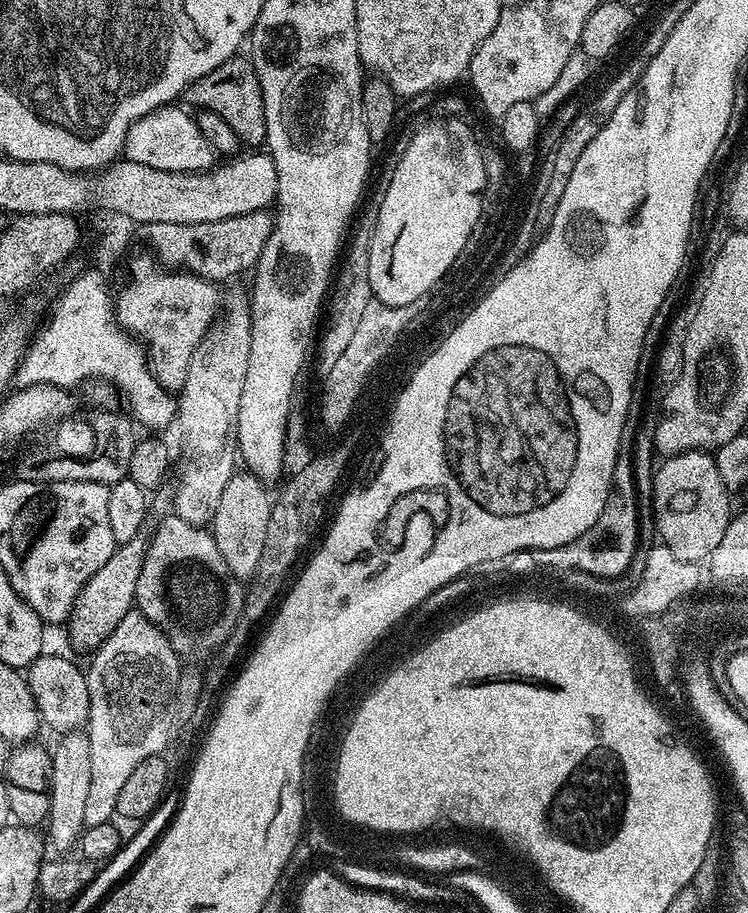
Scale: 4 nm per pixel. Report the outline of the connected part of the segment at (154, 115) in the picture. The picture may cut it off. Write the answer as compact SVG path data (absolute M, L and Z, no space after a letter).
M165 106L155 108L150 114L138 118L134 126L126 134L123 155L129 160L138 162L142 166L154 166L154 170L166 170L167 172L207 172L217 163L218 155L210 142L203 137L202 130L196 124L191 111L176 108L180 106Z

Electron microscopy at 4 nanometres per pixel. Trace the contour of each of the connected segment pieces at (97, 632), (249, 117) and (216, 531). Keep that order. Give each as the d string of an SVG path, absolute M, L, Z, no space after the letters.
M143 535L130 538L128 544L121 544L116 553L82 586L78 598L72 607L72 614L66 621L68 628L68 640L80 652L91 653L99 648L106 638L122 622L125 614L133 611L136 603L136 587L138 586L138 574L142 574L142 562L148 552L148 540Z
M232 57L222 66L215 67L210 74L195 80L187 88L184 100L190 104L189 107L218 114L230 125L243 145L260 146L264 144L266 132L265 102L262 101L261 83L258 82L257 72L251 61L242 57Z
M247 470L237 471L226 482L226 490L222 490L222 498L218 498L218 510L212 515L210 531L222 558L226 558L226 566L242 582L253 579L258 570L262 553L262 542L265 541L267 522L270 521L273 497L268 497L265 481L253 476Z

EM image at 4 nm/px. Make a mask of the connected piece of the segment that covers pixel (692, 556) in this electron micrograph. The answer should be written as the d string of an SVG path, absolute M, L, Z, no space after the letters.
M704 450L679 452L676 456L667 457L663 462L665 464L657 470L656 477L652 480L652 516L656 519L656 532L661 536L659 539L678 559L707 561L718 542L722 542L722 534L726 534L726 526L730 519L730 490L722 482L722 474L718 474L716 457Z

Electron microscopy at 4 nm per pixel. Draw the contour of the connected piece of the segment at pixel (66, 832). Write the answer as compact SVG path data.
M77 730L75 732L67 732L64 735L61 735L57 740L59 740L58 744L55 746L55 748L52 748L50 752L52 757L52 762L51 762L51 778L49 780L48 793L51 800L50 800L50 810L48 811L48 819L46 821L46 829L48 828L48 836L46 832L46 838L47 841L49 838L53 848L56 851L58 851L55 853L66 854L69 853L70 851L73 851L77 847L77 844L79 843L80 835L85 829L84 822L85 822L85 812L86 812L86 801L89 798L89 794L90 794L90 779L91 779L90 744L87 735L80 730Z

